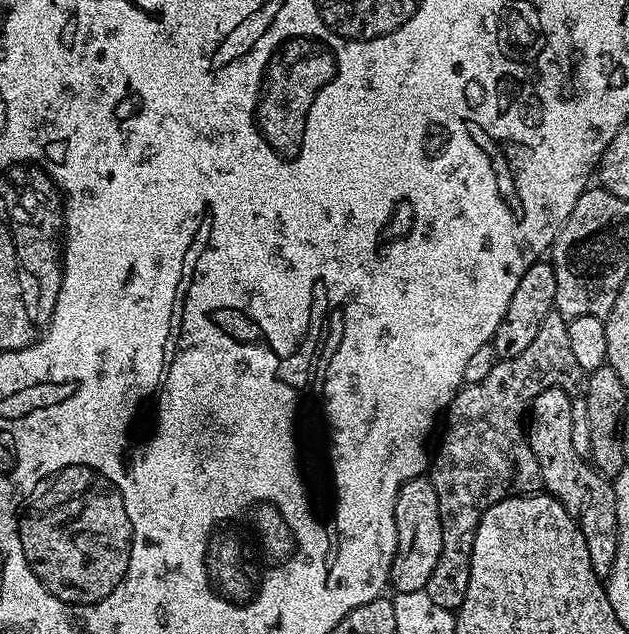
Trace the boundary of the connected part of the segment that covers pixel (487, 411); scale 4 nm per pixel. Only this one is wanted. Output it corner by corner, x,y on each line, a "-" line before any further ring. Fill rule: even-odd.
549,313
533,342
520,355
498,360
487,379
458,389
443,414
445,430
427,465
427,476
439,503
443,551
439,551
439,563
435,563
435,571
431,571
424,588
439,607
456,611
467,595
473,533
482,515
507,497
533,495
542,488
523,422
540,393
548,389
573,391
582,380
583,371
575,363
567,339
568,326
563,315

